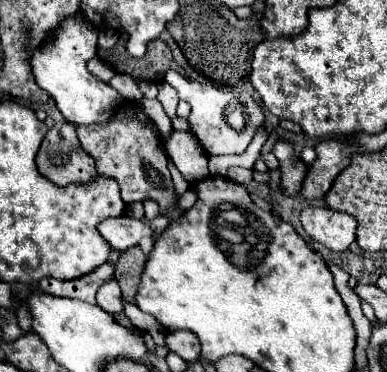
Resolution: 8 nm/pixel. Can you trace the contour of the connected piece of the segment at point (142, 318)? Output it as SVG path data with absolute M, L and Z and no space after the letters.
M124 304L124 312L126 312L126 318L132 320L132 324L136 328L140 328L142 332L150 332L150 336L154 338L156 346L164 346L166 340L164 340L164 328L158 324L158 320L146 312L142 312L136 304Z

